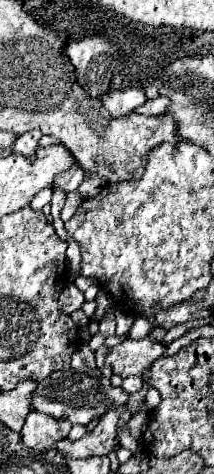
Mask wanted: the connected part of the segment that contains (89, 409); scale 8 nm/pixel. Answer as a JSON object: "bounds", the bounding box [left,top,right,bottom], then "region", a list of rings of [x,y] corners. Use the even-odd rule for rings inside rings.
{"bounds":[32,367,128,425],"region":[[[84,367],[80,371],[76,371],[76,369],[56,371],[50,377],[46,377],[42,383],[38,383],[38,389],[36,389],[34,399],[32,399],[32,407],[36,411],[52,415],[54,419],[66,419],[72,425],[74,423],[88,425],[90,421],[100,419],[110,409],[126,405],[126,401],[128,401],[128,393],[122,387],[112,387],[110,385],[110,375],[112,375],[110,367],[106,367],[104,371],[90,369],[90,367]]]}

